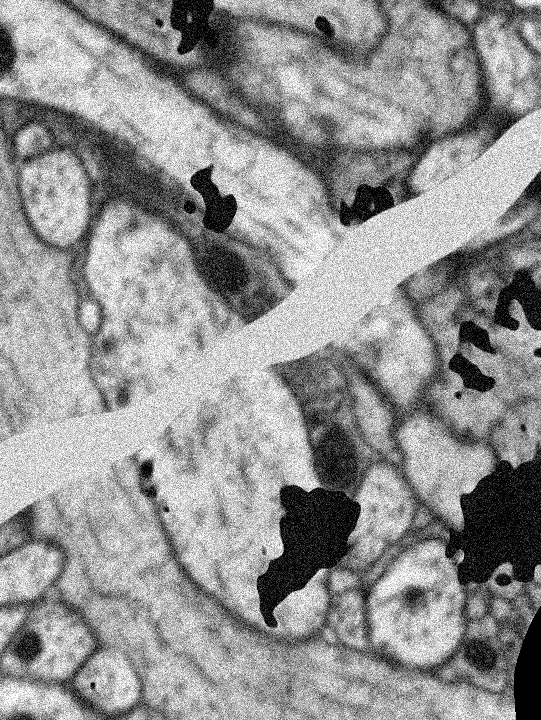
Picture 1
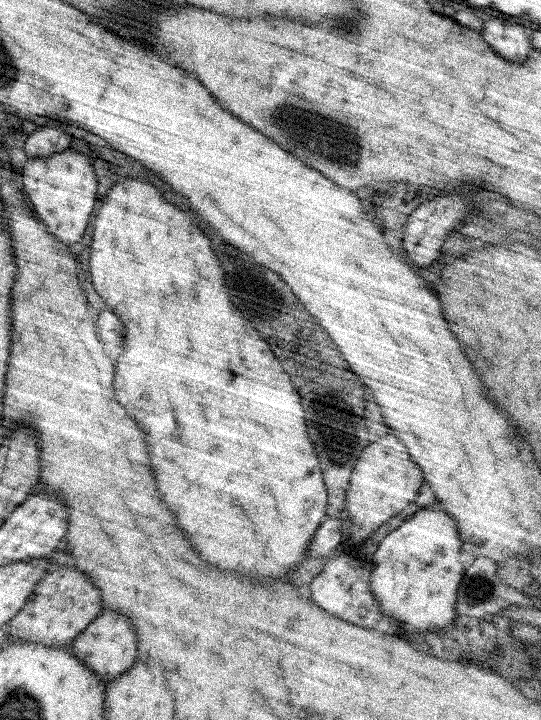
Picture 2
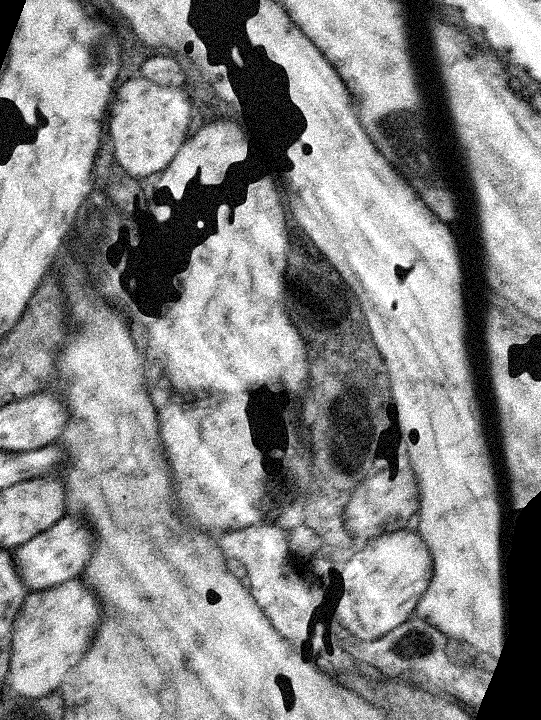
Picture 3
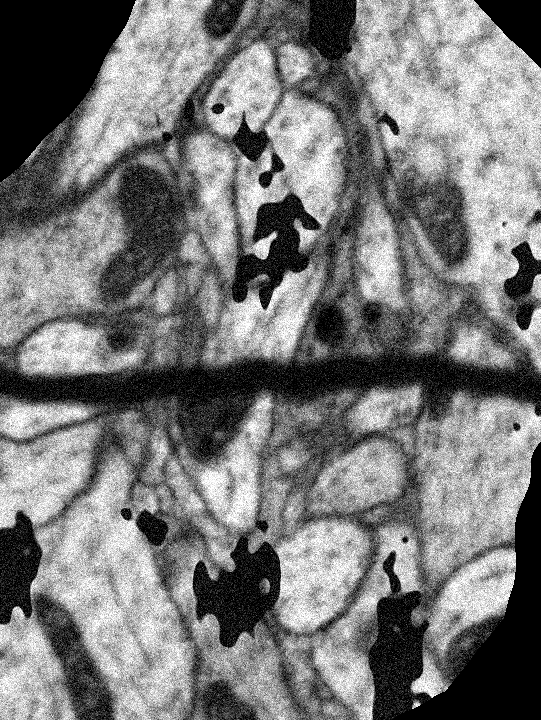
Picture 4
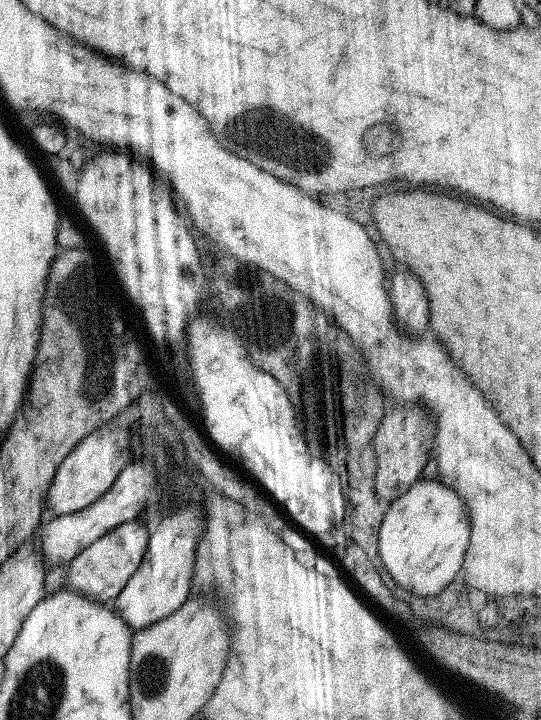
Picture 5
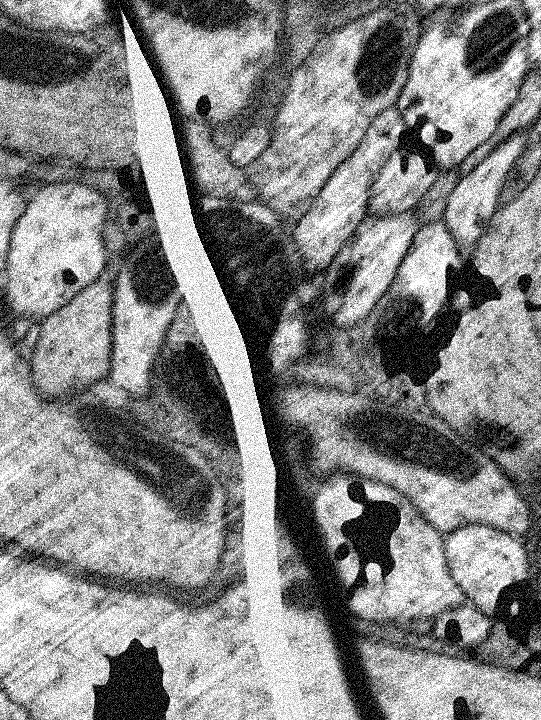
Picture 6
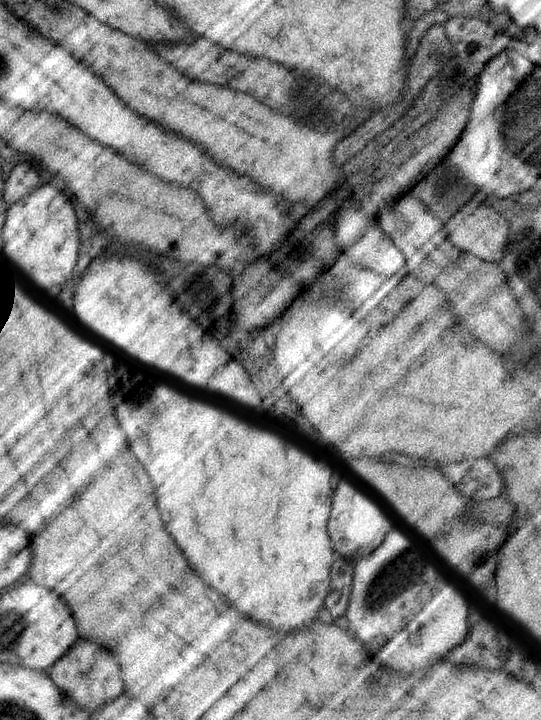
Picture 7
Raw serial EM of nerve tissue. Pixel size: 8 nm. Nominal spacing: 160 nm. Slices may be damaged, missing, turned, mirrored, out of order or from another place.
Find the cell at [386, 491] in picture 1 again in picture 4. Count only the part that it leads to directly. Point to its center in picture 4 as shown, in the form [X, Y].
[374, 471]

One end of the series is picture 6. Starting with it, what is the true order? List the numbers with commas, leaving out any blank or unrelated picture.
6, 4, 5, 3, 2, 1, 7

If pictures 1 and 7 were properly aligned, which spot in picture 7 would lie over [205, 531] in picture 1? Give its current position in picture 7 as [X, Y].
[212, 493]

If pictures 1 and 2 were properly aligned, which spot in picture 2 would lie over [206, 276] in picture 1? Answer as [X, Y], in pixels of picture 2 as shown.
[214, 290]

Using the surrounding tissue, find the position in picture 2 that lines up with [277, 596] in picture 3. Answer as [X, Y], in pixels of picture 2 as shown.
[343, 587]

